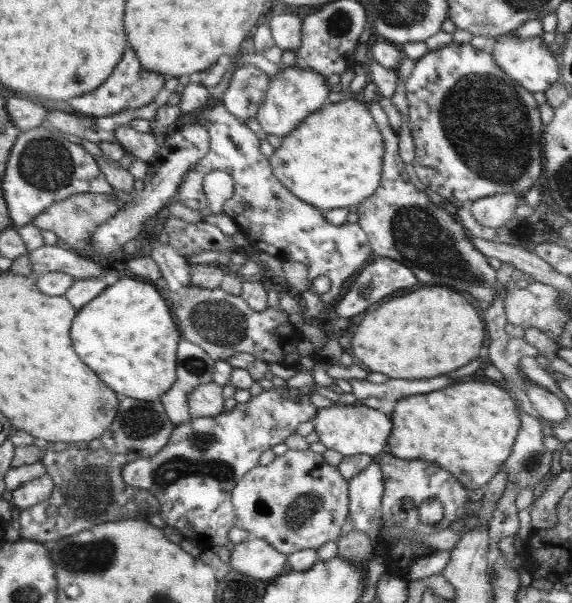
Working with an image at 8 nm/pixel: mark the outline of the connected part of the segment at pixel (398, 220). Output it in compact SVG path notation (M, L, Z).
M377 99L370 103L369 112L383 136L383 167L379 187L357 205L356 213L359 215L357 223L366 233L374 255L405 264L427 286L467 291L480 302L493 303L497 293L506 290L507 285L497 282L497 270L489 264L488 257L473 246L468 232L453 218L452 210L447 205L434 204L419 188L399 156L398 132L391 128Z

